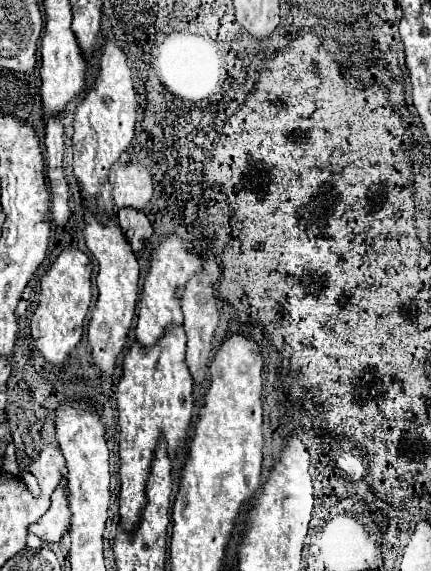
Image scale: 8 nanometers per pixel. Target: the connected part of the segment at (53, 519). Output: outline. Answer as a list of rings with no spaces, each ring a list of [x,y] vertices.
[[[59,485],[53,493],[53,503],[49,511],[29,527],[31,533],[35,533],[41,539],[47,539],[49,543],[61,541],[61,537],[67,533],[71,525],[71,511],[69,511],[69,499],[67,499],[67,489]]]

